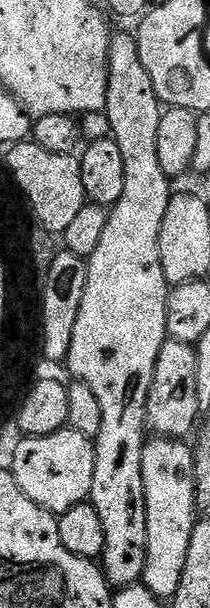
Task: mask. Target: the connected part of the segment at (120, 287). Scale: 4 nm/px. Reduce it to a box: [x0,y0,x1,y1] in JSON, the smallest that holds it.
[65,32,173,587]

